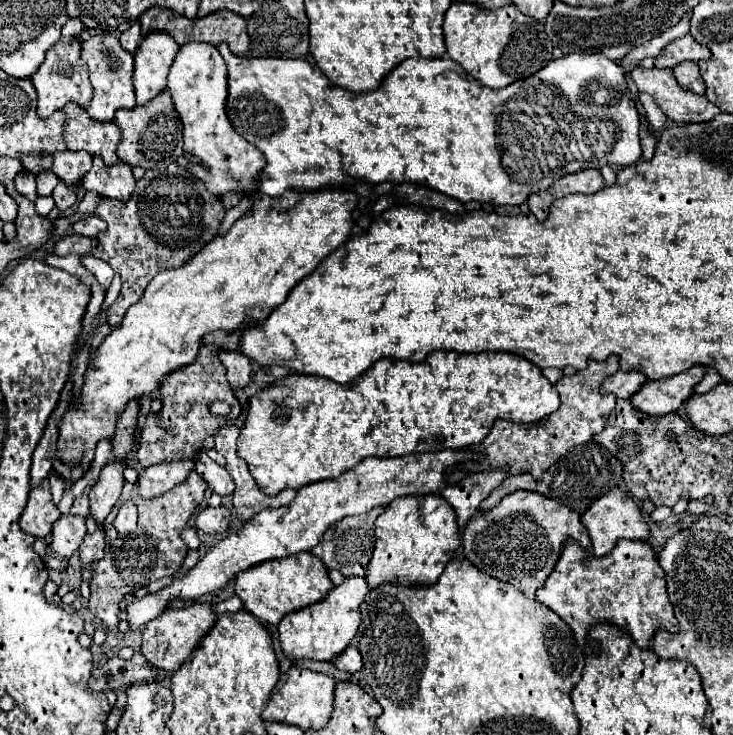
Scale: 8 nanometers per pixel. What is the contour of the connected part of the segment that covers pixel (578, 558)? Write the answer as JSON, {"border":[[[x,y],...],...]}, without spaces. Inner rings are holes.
{"border":[[[569,539],[561,551],[555,571],[549,575],[549,581],[537,591],[537,601],[541,601],[547,609],[553,609],[553,613],[557,613],[571,627],[581,647],[585,645],[597,647],[597,643],[589,637],[589,631],[597,623],[611,623],[623,629],[627,635],[633,637],[633,641],[641,649],[651,649],[649,641],[653,639],[653,633],[657,633],[657,629],[665,629],[669,633],[677,633],[679,629],[665,589],[665,571],[659,567],[653,549],[645,541],[619,541],[617,547],[607,557],[595,559],[593,555],[585,553],[577,545],[577,541]]]}

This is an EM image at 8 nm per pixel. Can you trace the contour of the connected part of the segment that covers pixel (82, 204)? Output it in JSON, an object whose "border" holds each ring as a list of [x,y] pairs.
{"border":[[[87,191],[87,193],[83,195],[83,199],[81,199],[78,204],[78,211],[81,213],[87,213],[87,211],[91,211],[91,213],[93,213],[93,211],[97,209],[95,205],[97,205],[99,201],[101,201],[101,197],[99,197],[97,193],[91,193],[91,191]]]}

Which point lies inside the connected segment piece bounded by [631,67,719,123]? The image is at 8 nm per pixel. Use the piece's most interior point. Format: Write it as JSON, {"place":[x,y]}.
{"place":[679,105]}

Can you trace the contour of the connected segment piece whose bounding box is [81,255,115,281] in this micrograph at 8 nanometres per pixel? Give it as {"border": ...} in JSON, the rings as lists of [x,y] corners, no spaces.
{"border":[[[85,255],[85,257],[81,257],[81,265],[83,265],[87,271],[91,271],[91,273],[95,275],[97,281],[111,281],[113,275],[115,275],[113,269],[111,269],[105,261],[95,259],[93,255]]]}

